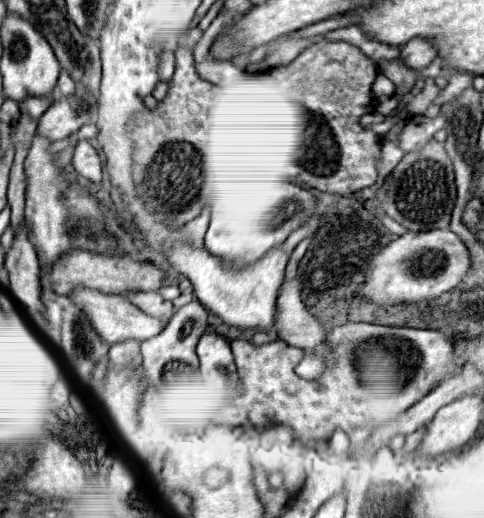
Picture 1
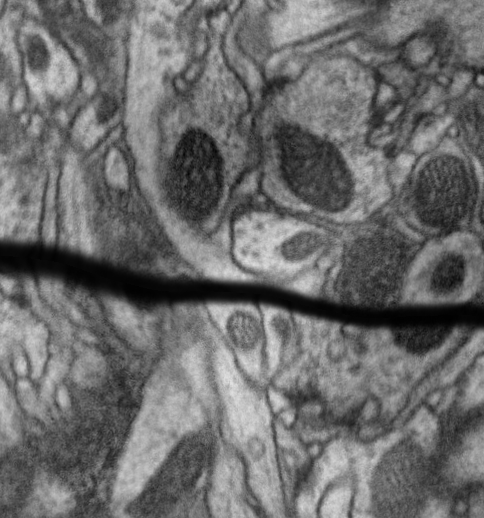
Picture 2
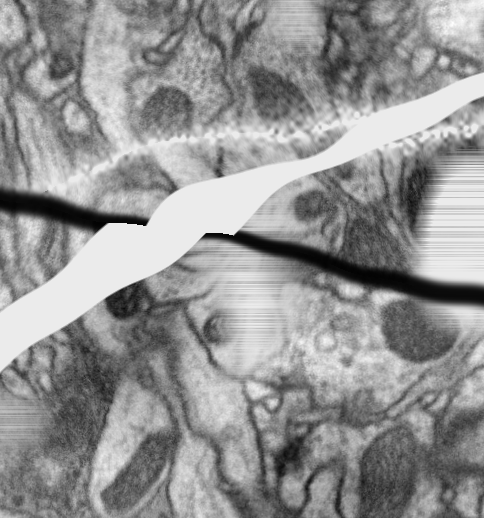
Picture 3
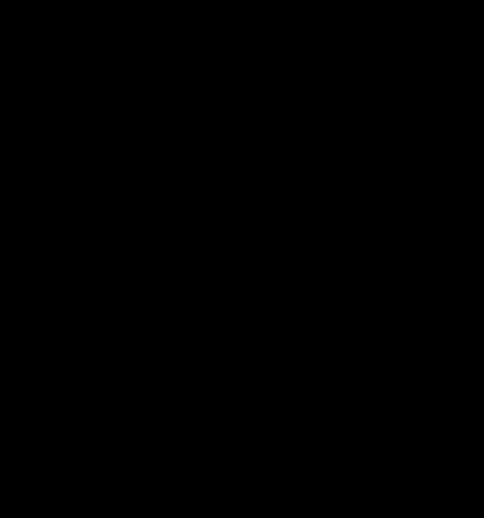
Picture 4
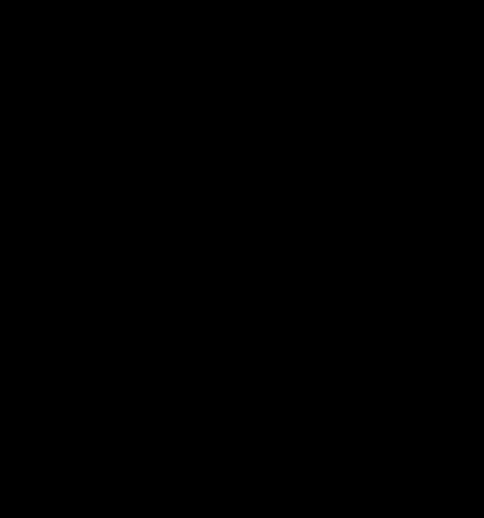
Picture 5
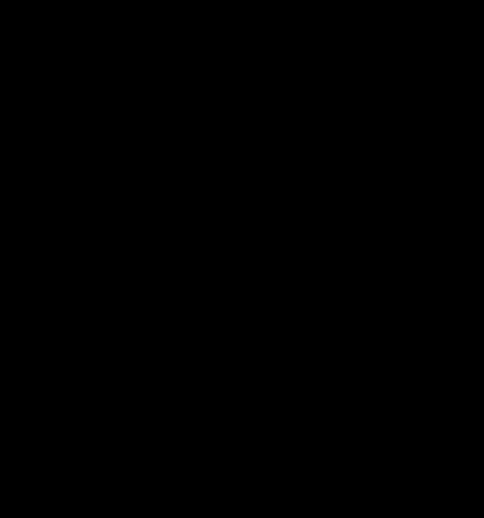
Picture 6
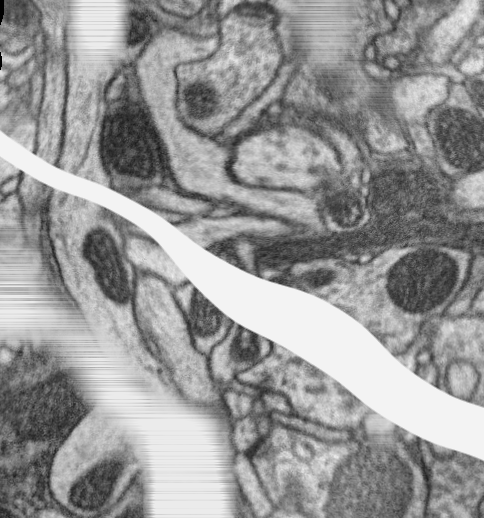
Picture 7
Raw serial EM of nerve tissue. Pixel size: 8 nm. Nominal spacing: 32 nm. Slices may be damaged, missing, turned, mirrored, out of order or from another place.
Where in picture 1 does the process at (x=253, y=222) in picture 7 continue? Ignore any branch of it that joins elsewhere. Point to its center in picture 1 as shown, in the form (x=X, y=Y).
(x=113, y=319)

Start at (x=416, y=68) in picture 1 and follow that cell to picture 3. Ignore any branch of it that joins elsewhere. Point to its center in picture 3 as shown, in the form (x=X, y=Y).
(x=380, y=11)

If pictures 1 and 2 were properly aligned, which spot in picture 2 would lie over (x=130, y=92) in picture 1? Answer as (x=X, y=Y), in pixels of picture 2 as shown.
(x=159, y=76)

